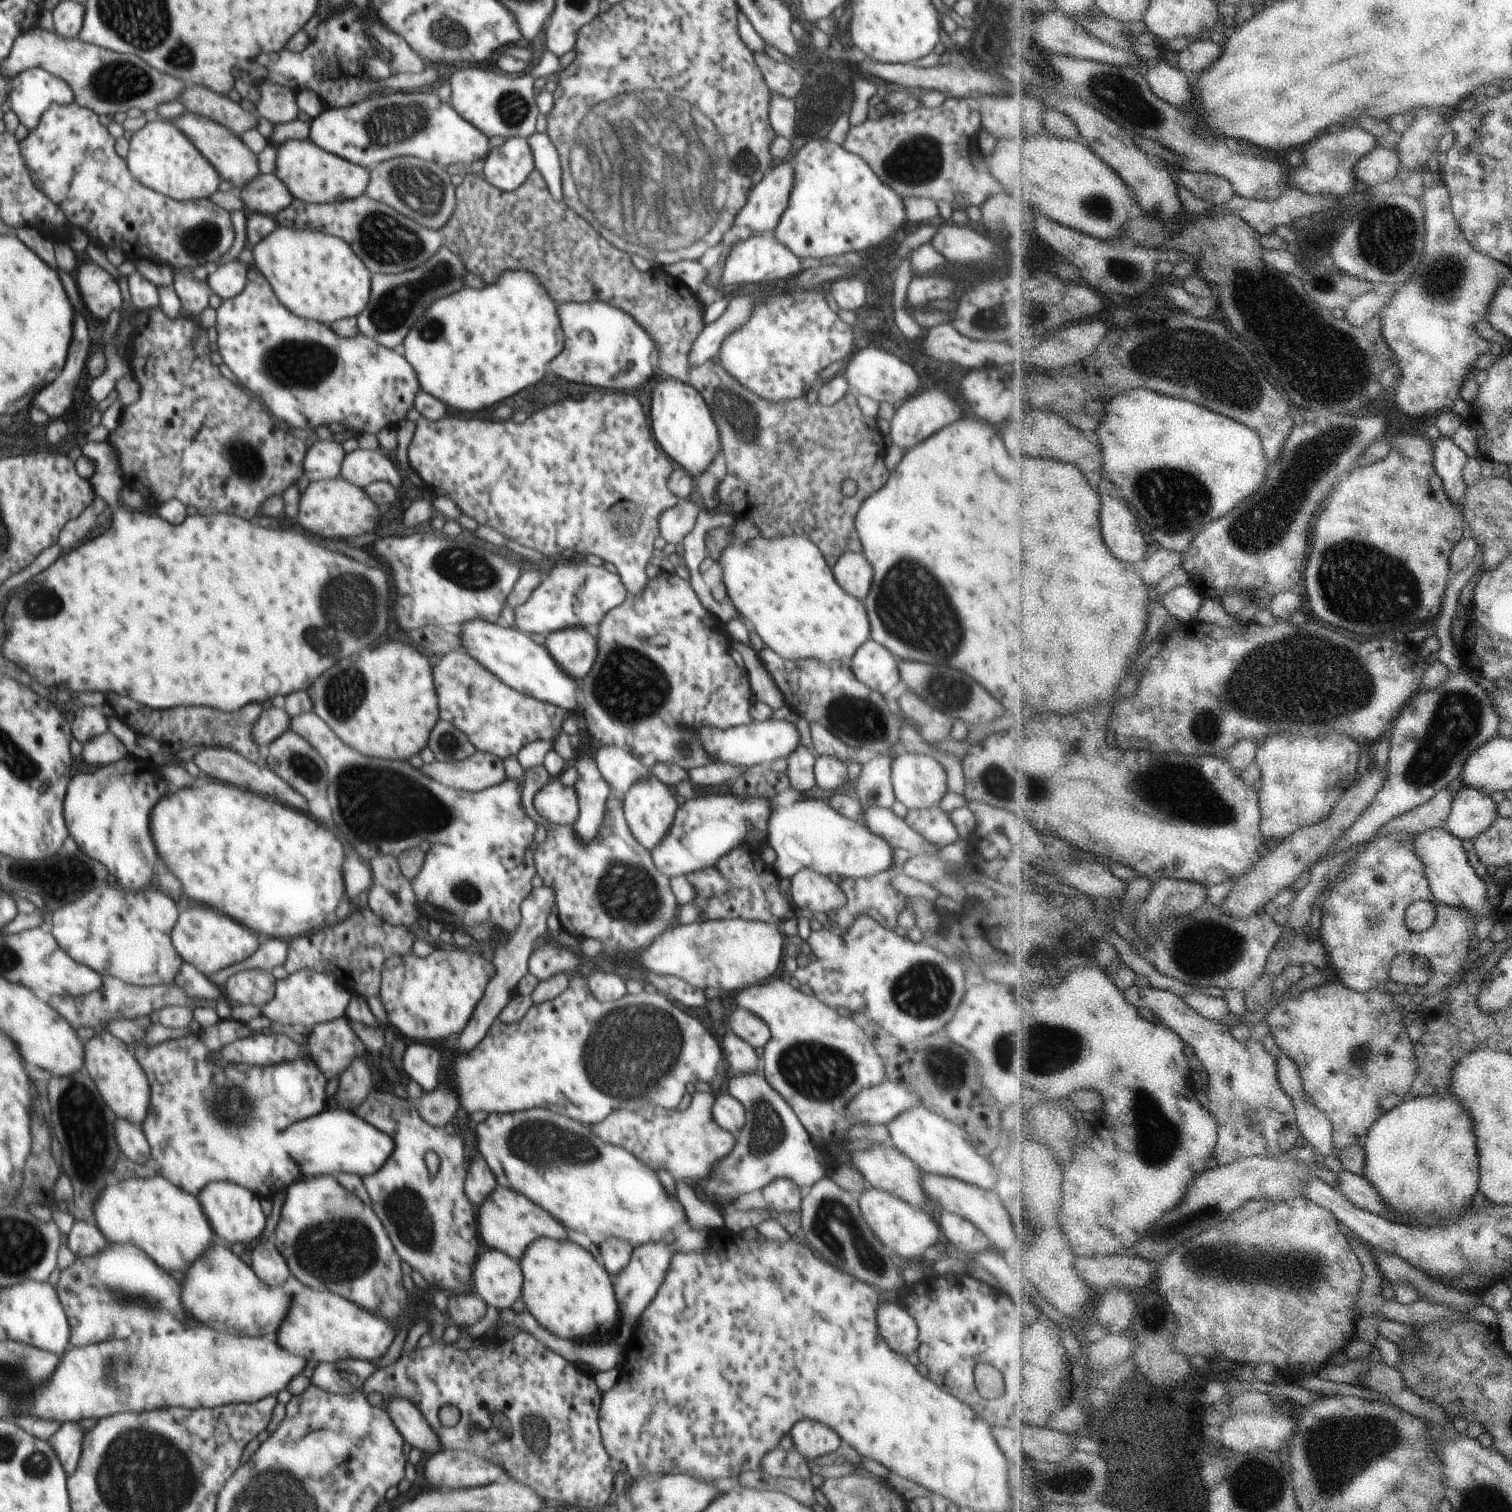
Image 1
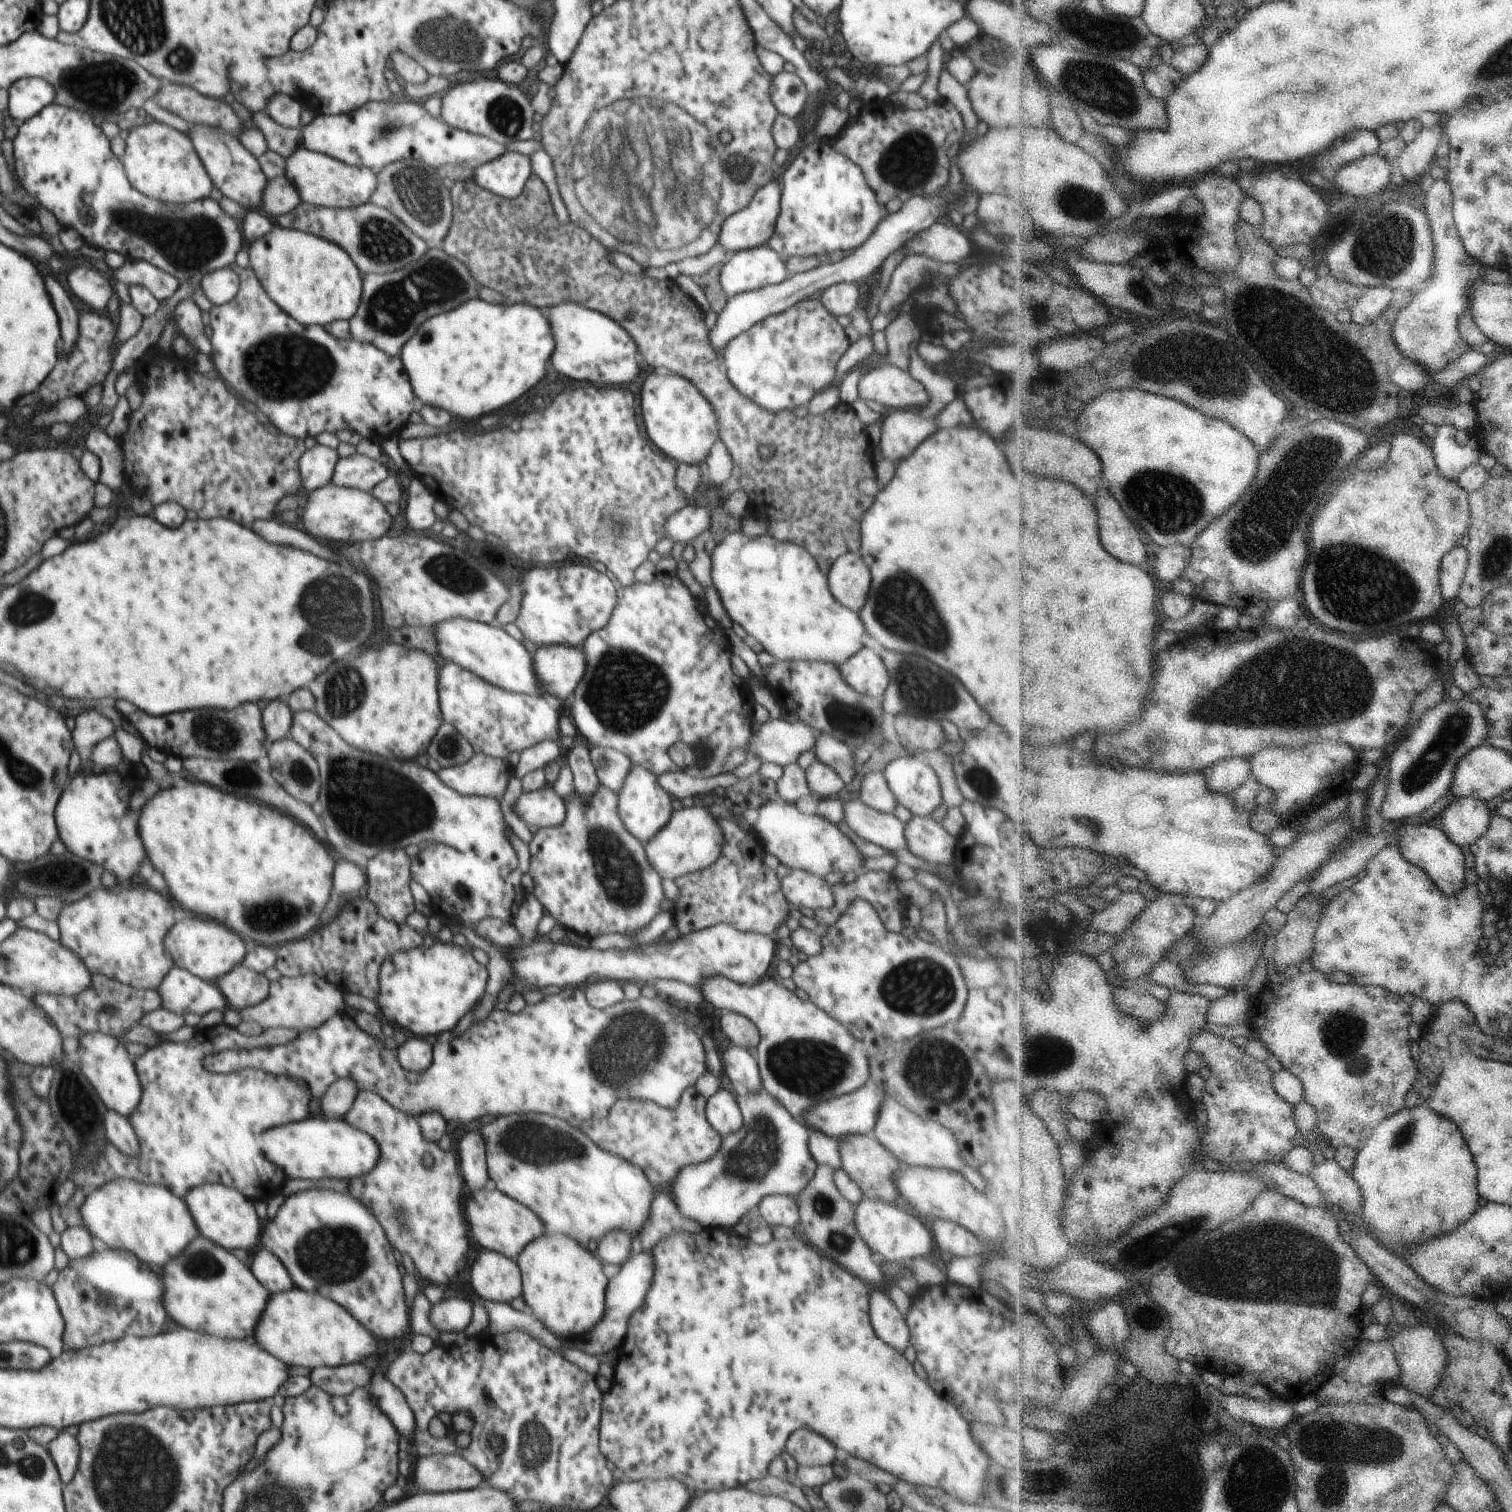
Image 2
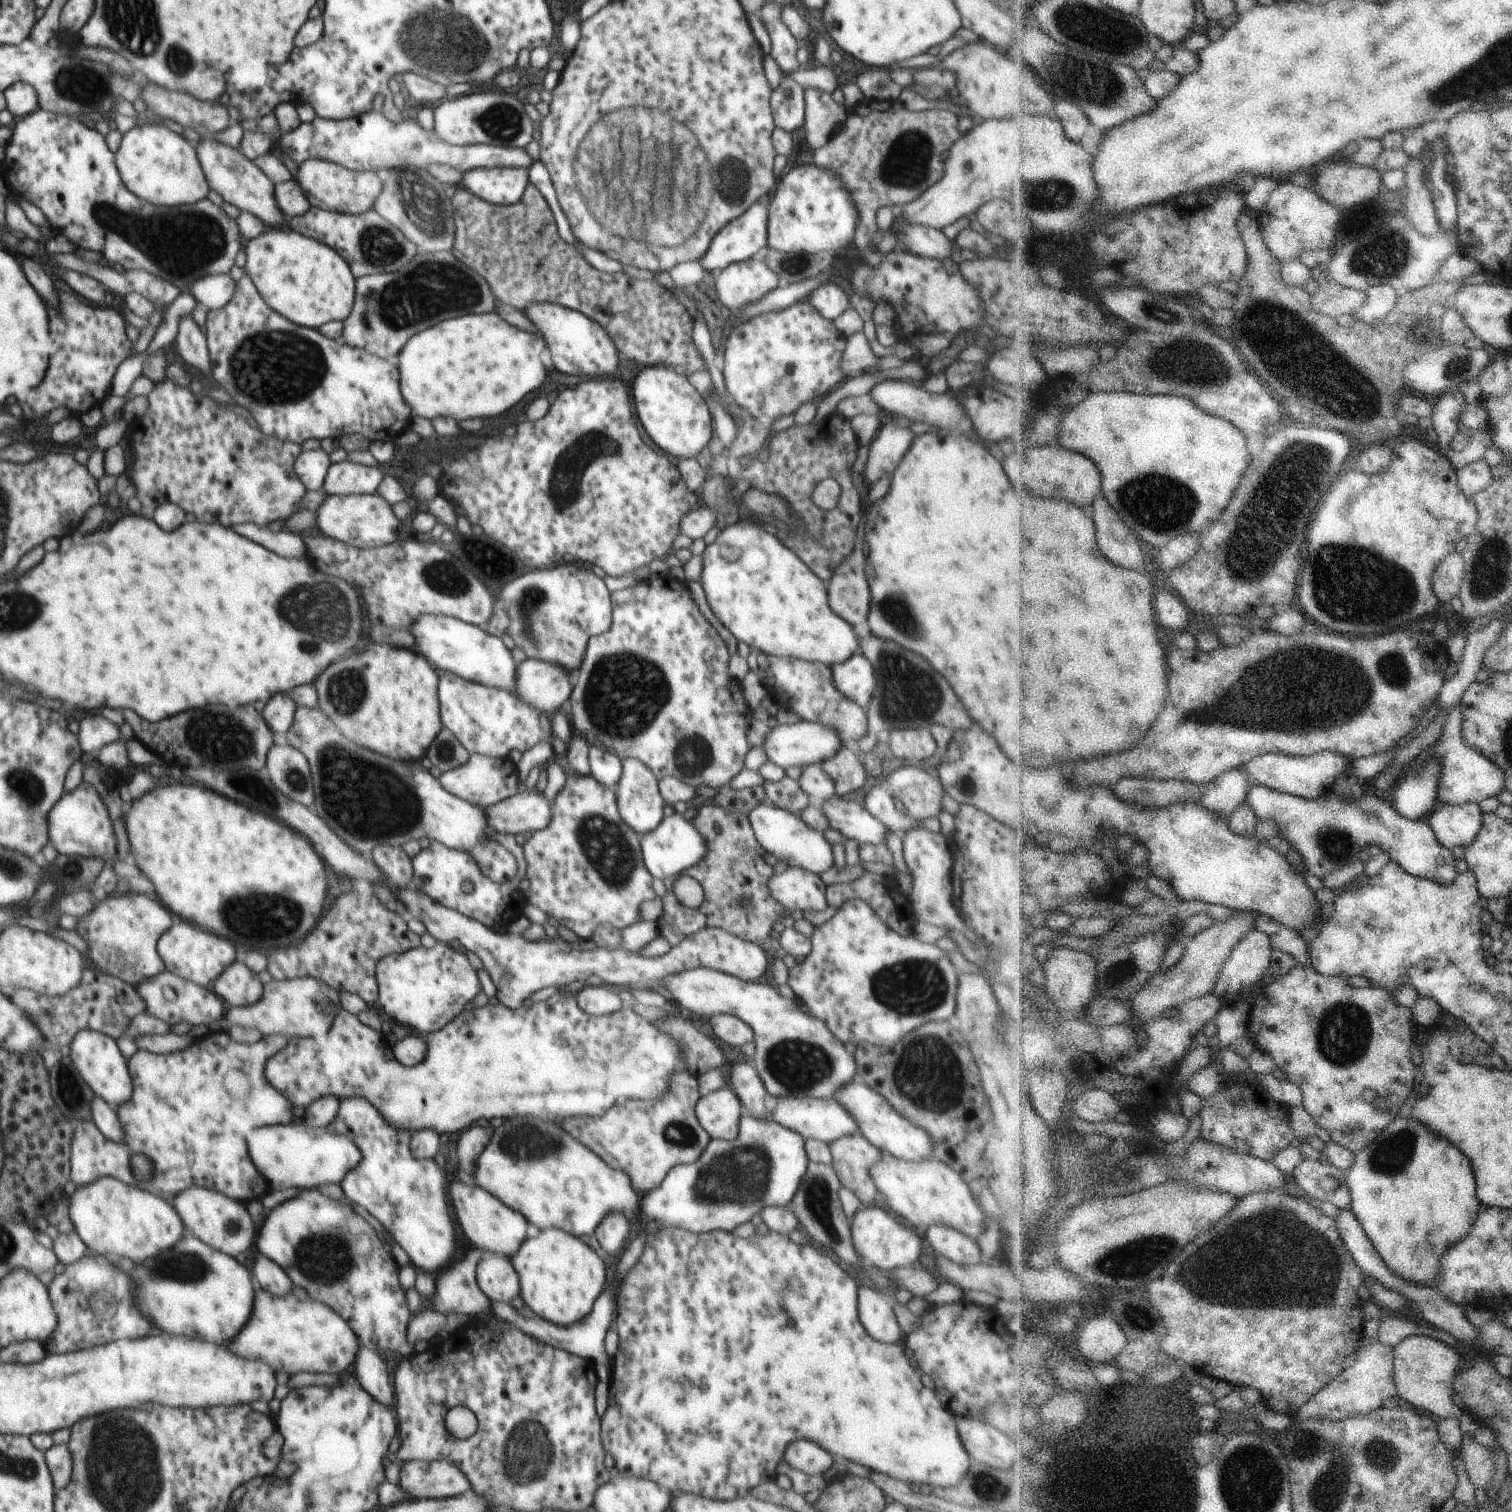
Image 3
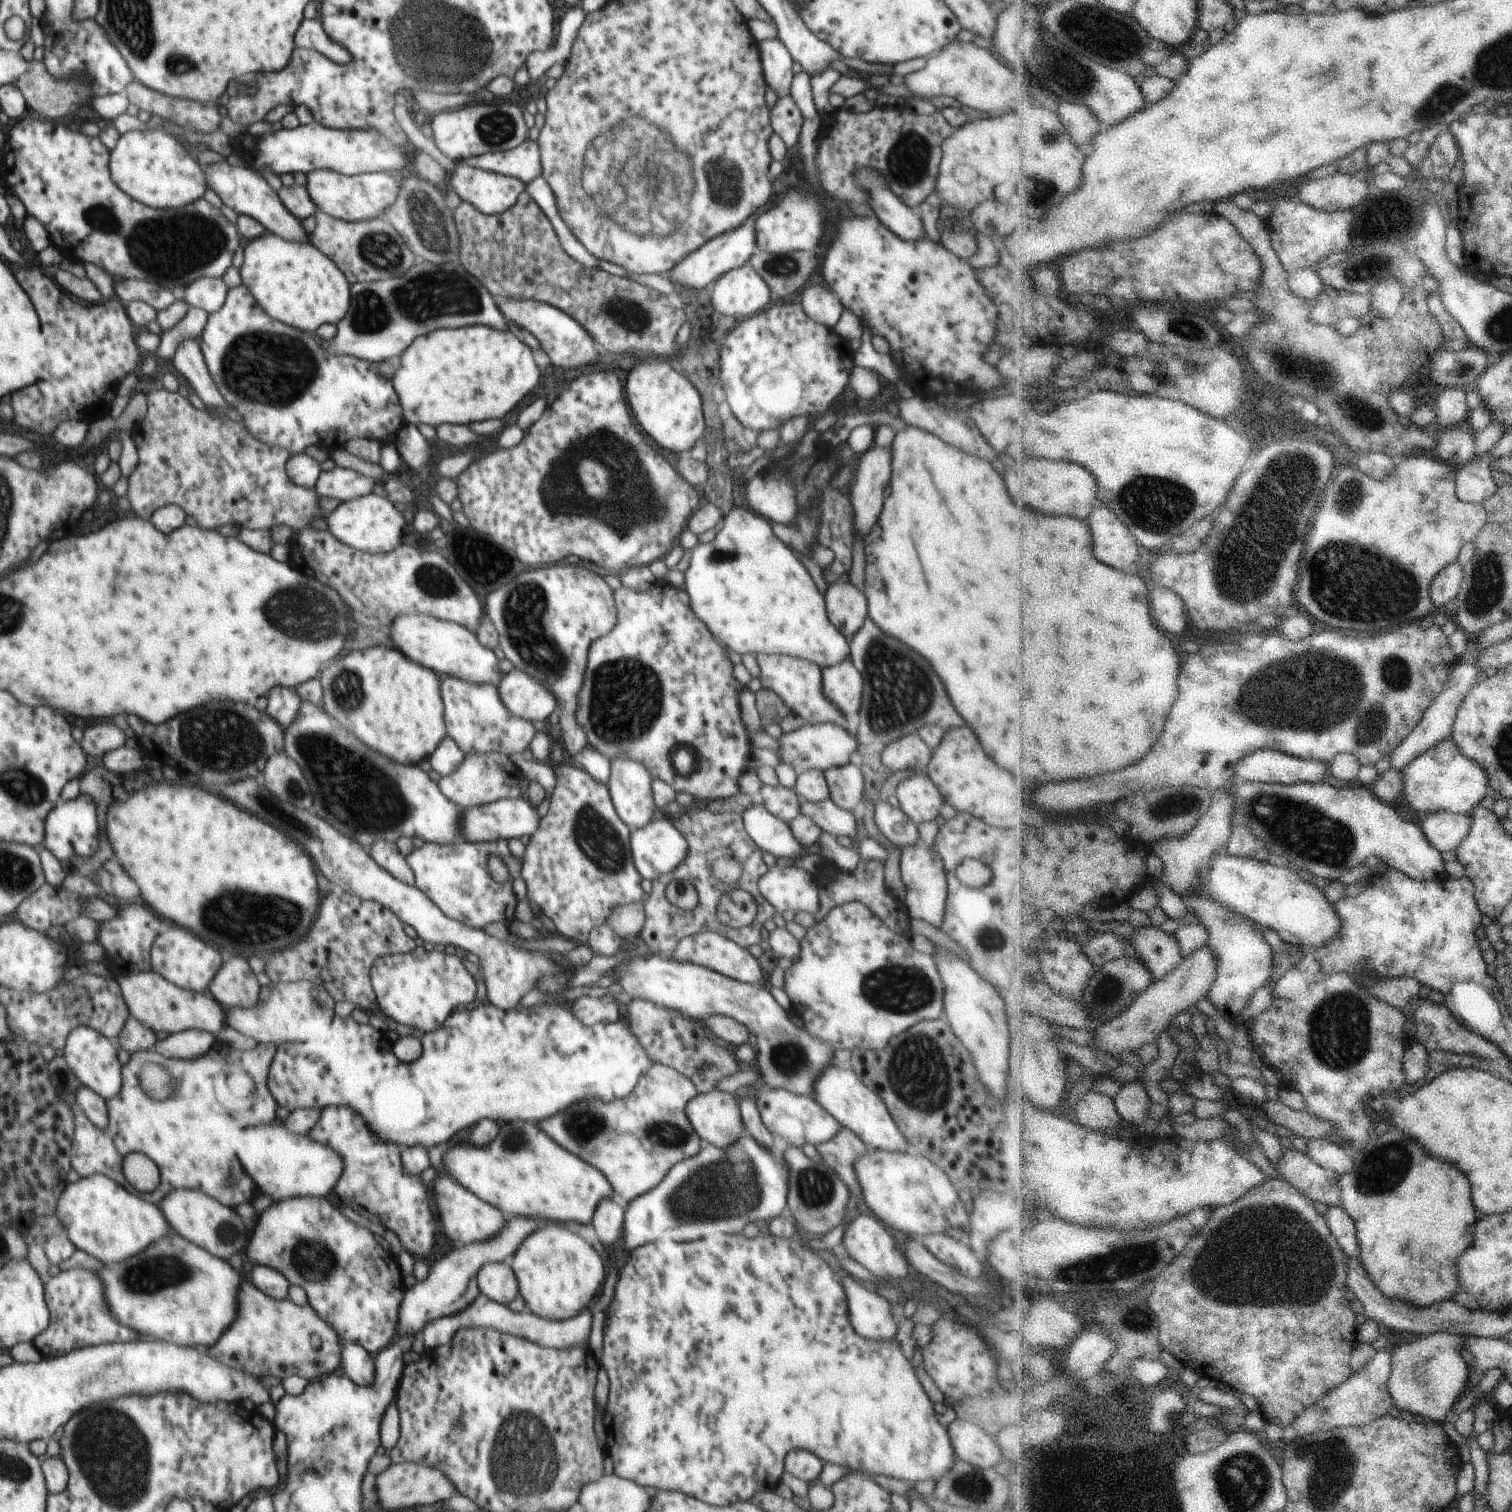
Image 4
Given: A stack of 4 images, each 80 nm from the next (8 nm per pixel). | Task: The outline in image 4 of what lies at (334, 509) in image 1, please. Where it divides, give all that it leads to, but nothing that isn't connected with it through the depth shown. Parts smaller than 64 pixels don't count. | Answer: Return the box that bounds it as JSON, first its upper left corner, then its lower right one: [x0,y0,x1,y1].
[325,494,410,554]

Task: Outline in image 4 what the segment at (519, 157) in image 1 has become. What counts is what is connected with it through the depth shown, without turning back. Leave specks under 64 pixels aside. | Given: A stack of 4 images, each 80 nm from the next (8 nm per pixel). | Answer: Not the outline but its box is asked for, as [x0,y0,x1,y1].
[446,162,526,216]

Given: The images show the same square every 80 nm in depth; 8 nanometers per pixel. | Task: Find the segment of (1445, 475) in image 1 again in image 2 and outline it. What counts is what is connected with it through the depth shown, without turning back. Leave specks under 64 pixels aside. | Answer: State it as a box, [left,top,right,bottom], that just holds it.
[1434,424,1482,479]

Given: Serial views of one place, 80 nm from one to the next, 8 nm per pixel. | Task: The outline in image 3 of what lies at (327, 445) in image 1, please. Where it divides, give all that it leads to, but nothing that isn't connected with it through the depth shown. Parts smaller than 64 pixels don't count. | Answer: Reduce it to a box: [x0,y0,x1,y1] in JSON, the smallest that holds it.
[294,450,330,491]

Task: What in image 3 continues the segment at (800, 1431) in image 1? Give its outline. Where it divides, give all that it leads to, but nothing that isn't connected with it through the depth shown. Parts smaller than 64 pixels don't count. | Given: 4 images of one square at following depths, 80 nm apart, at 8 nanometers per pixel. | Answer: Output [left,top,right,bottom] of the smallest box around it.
[786,1442,832,1474]

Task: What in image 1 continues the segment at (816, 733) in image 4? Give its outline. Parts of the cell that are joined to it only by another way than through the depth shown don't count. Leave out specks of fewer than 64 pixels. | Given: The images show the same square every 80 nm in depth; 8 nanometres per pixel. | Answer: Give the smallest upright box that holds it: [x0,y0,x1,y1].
[680,720,800,767]

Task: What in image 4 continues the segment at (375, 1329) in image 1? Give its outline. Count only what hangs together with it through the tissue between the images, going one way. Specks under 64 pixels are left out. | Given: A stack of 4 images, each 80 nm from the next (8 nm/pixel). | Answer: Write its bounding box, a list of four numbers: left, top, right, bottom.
[208,1278,340,1378]

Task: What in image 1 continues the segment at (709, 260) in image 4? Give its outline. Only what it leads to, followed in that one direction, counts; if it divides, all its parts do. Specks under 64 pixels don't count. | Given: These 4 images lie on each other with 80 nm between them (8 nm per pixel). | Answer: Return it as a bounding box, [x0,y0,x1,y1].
[734,161,794,232]

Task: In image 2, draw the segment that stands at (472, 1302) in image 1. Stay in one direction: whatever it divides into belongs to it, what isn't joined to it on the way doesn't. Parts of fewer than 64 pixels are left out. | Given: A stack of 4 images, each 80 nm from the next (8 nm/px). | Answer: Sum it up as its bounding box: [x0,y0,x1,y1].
[429,1296,473,1332]

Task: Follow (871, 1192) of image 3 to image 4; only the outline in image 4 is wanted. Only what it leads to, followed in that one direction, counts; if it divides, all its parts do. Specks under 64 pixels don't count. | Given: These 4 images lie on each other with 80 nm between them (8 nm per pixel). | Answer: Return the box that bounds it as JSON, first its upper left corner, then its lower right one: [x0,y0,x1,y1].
[816,1130,867,1199]

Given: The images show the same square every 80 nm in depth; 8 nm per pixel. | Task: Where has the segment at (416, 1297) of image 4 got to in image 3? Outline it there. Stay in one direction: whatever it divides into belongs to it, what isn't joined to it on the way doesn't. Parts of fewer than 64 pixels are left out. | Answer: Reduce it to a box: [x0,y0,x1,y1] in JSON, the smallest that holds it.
[422,1248,494,1316]

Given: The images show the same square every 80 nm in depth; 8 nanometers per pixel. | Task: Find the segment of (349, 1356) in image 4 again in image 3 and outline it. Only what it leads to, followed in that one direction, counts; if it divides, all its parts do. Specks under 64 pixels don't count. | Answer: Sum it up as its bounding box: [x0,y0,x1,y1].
[354,1346,396,1410]

